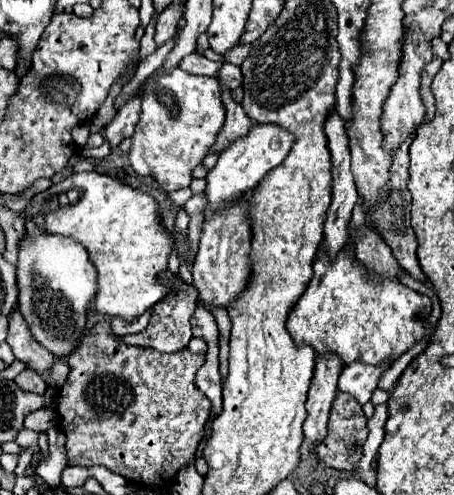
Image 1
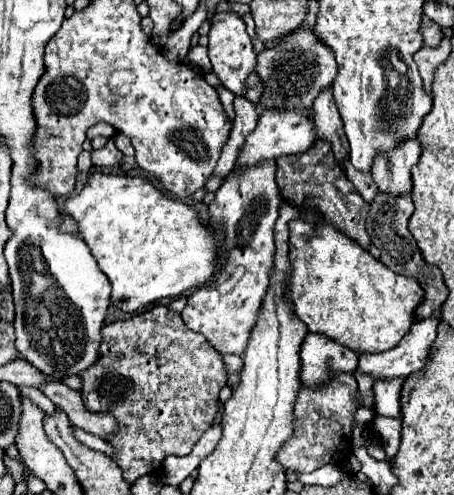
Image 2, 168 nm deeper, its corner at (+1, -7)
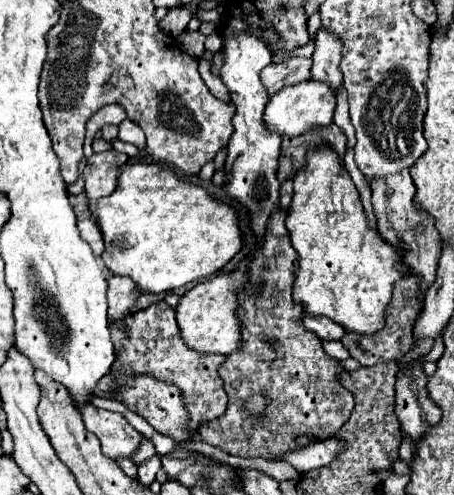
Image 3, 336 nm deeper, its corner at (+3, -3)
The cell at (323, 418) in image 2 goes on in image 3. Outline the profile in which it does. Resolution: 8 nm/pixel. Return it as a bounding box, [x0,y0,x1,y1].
[198,208,354,458]

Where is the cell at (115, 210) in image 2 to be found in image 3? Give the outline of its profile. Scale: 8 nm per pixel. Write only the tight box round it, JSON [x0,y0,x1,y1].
[90,162,242,292]

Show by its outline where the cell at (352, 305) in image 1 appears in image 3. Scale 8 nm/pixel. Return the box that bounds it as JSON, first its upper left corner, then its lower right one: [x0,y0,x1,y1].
[286,144,402,334]

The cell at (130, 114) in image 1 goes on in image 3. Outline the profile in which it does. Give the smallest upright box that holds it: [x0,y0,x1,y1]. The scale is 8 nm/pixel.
[82,150,128,202]

